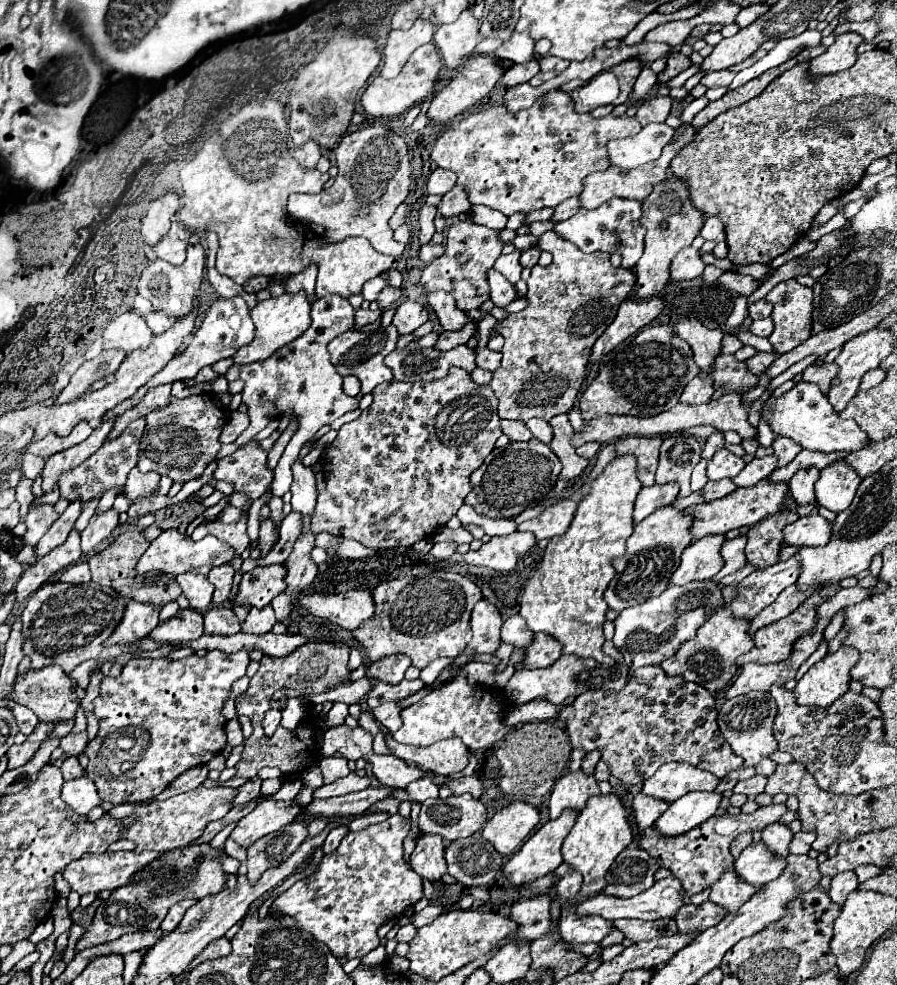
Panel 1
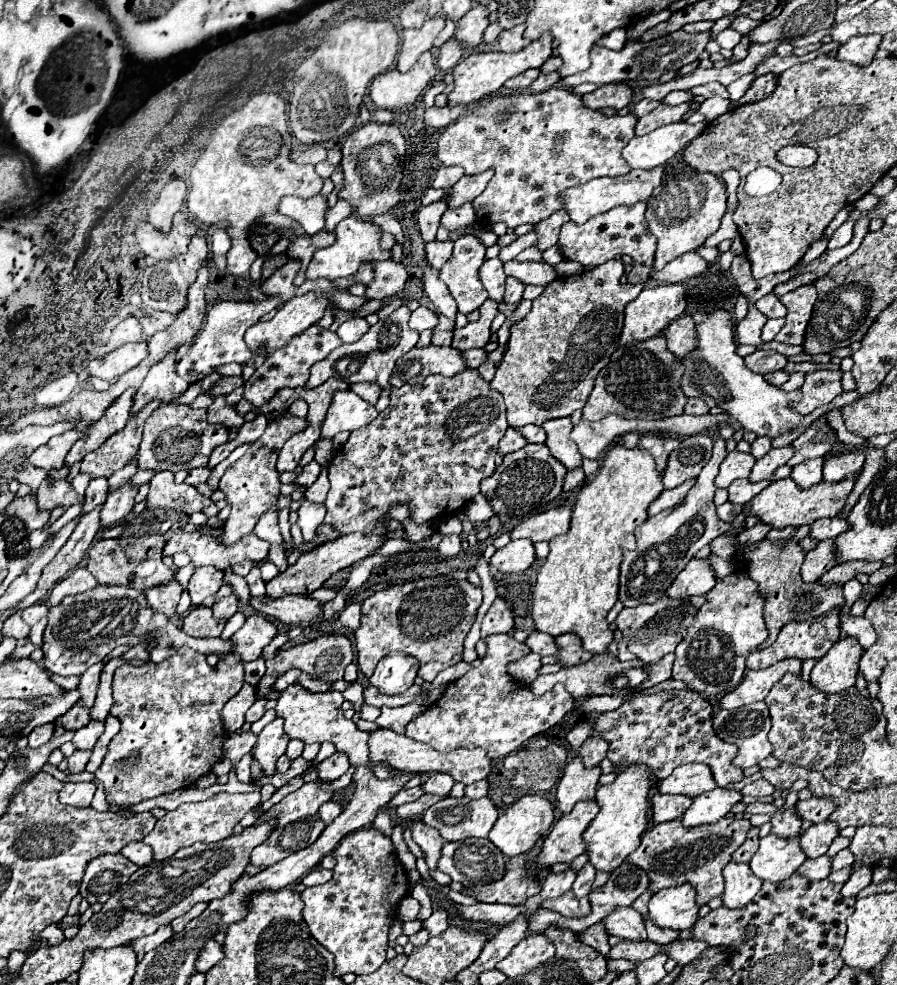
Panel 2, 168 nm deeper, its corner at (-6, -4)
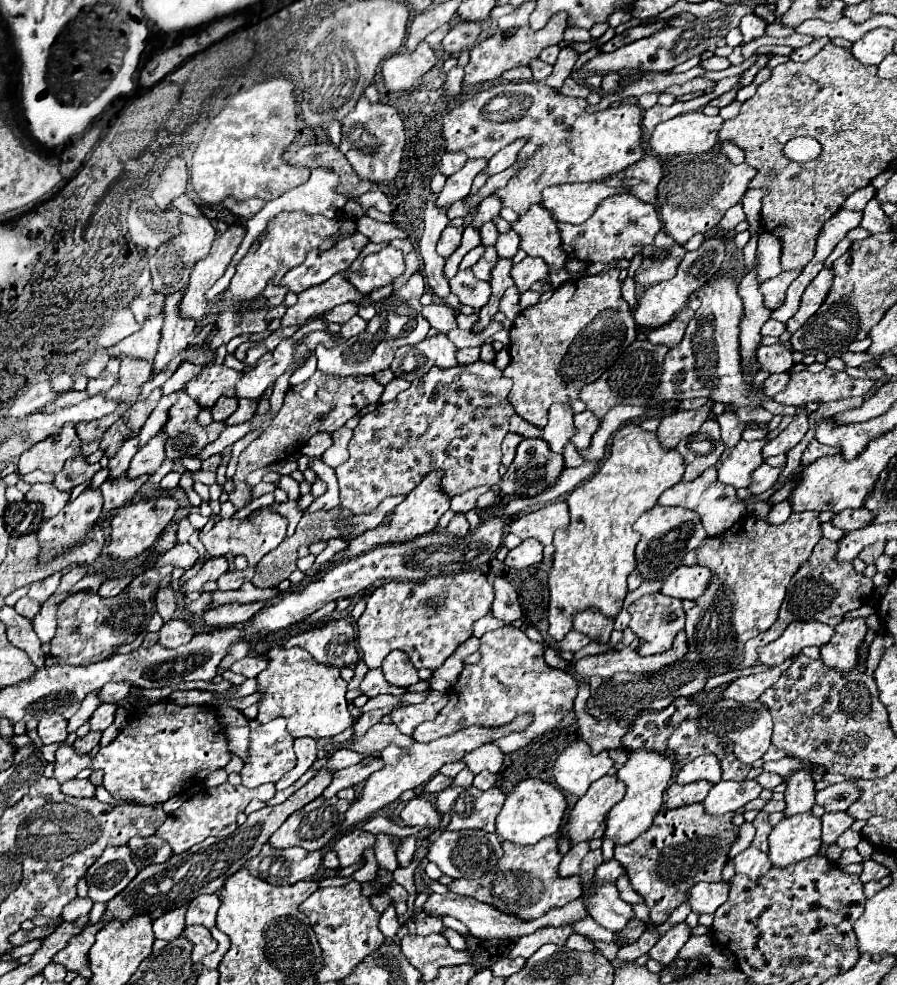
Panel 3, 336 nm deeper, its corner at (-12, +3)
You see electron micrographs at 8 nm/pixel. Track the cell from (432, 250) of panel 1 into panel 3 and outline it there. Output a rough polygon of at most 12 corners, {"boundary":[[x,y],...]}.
{"boundary":[[446,227],[438,241],[442,257],[460,247],[462,227]]}

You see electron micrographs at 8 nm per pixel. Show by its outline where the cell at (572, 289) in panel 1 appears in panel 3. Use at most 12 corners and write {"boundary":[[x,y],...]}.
{"boundary":[[620,269],[510,329],[508,403],[544,429],[636,339]]}

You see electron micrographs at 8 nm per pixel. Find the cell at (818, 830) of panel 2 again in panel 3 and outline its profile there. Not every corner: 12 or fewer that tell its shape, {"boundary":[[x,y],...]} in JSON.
{"boundary":[[846,813],[822,815],[822,843],[832,845],[854,819]]}

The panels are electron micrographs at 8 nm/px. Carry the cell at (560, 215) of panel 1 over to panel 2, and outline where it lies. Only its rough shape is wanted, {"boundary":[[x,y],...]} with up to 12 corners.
{"boundary":[[554,212],[538,222],[540,250],[558,242],[560,228],[568,222],[568,212]]}

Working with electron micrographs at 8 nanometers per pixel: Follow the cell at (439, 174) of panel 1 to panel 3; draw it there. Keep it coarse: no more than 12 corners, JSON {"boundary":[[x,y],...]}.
{"boundary":[[462,151],[444,153],[440,173],[454,175],[468,161]]}

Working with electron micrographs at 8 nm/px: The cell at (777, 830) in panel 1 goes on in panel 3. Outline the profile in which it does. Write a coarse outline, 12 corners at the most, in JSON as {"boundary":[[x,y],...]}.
{"boundary":[[812,771],[786,777],[786,815],[808,813],[814,805]]}

